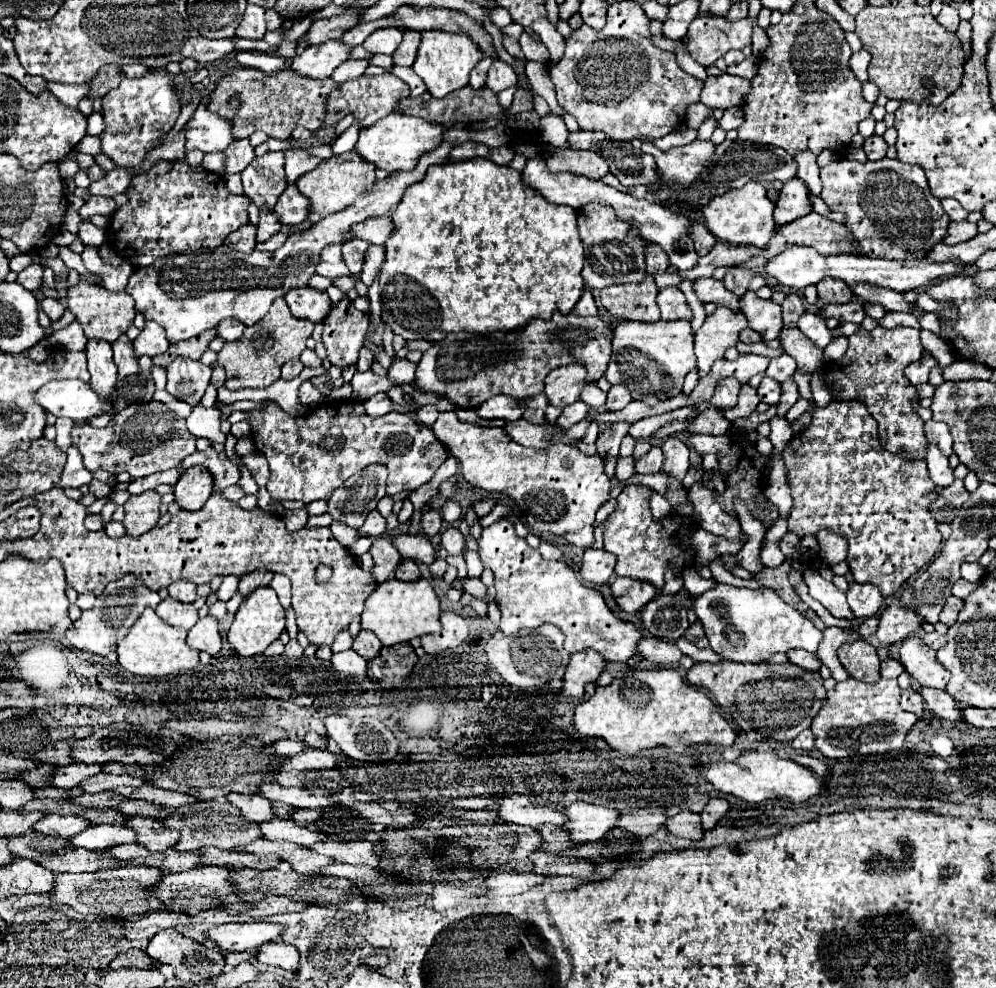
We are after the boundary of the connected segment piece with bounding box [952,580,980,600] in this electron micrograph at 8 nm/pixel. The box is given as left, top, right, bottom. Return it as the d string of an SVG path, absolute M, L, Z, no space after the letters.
M958 580L956 584L954 584L954 588L952 588L952 594L954 596L958 596L958 598L966 598L972 590L976 590L980 586L980 582L976 582L976 584L972 584L972 582L966 582L966 580Z

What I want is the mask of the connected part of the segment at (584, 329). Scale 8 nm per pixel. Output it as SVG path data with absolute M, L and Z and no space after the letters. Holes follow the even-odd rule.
M554 312L552 320L532 320L524 330L494 334L446 334L442 342L430 346L418 368L416 386L420 392L434 392L458 408L478 408L496 394L514 400L536 396L544 390L544 378L558 366L582 362L588 370L588 384L596 384L610 360L612 328L600 316L562 316ZM606 328L606 336L604 336Z

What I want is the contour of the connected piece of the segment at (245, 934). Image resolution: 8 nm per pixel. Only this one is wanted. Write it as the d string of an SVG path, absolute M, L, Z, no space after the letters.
M268 922L252 924L222 924L206 932L206 938L222 952L254 952L266 942L280 940L284 926Z

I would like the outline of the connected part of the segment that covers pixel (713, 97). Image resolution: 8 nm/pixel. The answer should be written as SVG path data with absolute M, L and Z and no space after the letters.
M722 74L716 78L708 78L702 88L702 104L708 108L730 108L730 106L742 106L746 94L750 92L750 80Z

